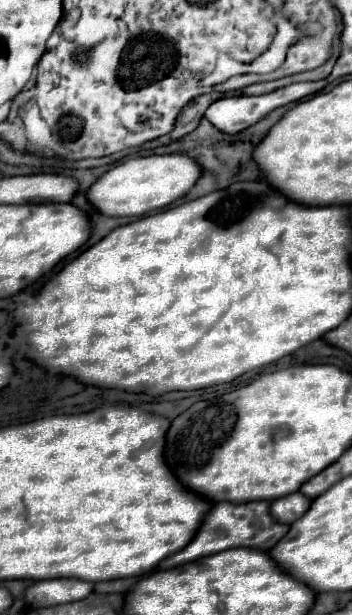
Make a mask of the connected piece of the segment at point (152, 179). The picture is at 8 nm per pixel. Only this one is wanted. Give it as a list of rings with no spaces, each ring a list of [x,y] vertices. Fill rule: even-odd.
[[[170,153],[170,155],[148,155],[128,159],[114,169],[106,171],[90,189],[88,199],[100,209],[104,215],[110,217],[140,217],[150,211],[164,209],[174,201],[182,199],[200,179],[202,165],[184,155],[184,153]]]

